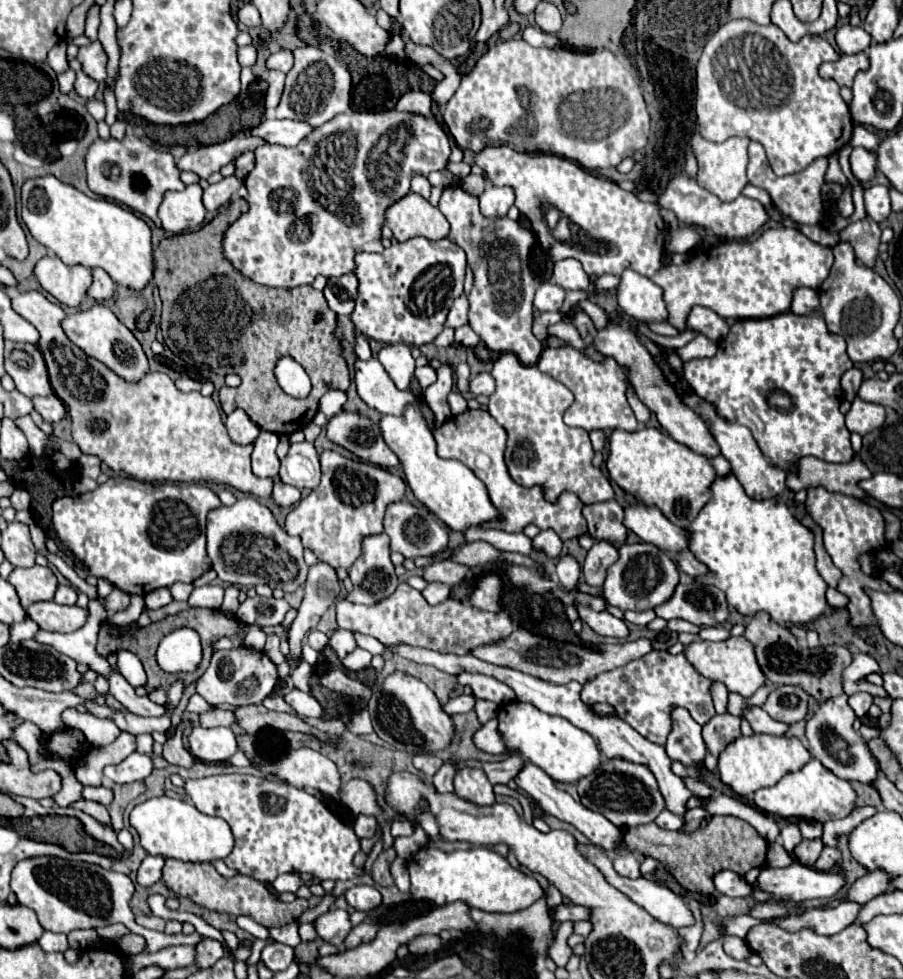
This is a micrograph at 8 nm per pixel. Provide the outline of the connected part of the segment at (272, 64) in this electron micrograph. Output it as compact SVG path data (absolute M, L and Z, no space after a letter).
M280 49L274 55L270 55L270 59L268 59L268 69L278 69L284 73L288 73L292 69L292 65L294 65L294 57L292 57L290 49Z

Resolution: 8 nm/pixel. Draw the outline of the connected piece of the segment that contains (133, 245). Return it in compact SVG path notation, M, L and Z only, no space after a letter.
M54 175L44 177L32 177L26 179L22 185L22 219L32 233L32 237L42 243L48 251L52 251L56 257L60 257L66 265L84 265L84 267L102 267L108 271L108 275L118 283L126 285L130 289L142 289L152 279L152 245L150 245L150 227L136 217L132 211L126 211L124 207L106 201L106 199L92 199L86 197L76 187L56 179Z

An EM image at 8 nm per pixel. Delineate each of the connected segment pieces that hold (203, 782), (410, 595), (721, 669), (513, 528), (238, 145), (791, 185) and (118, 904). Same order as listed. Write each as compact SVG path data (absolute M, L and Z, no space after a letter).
M249 765L218 777L184 779L184 791L198 811L222 817L230 825L236 843L226 857L226 865L240 875L252 877L264 885L270 885L282 873L310 873L316 879L332 881L364 875L364 869L352 863L354 855L360 851L360 839L352 827L336 817L318 797L302 789L268 781Z
M400 583L390 597L374 605L356 605L352 601L340 599L336 603L336 621L342 629L372 635L386 645L408 643L414 647L426 647L438 653L454 655L466 655L474 647L500 641L512 633L512 621L508 613L478 611L454 599L446 599L440 605L428 605L422 593L412 589L408 583Z
M730 635L724 641L696 641L684 647L686 659L692 663L692 667L714 681L720 681L728 687L728 691L740 693L742 697L752 697L756 689L760 689L766 681L764 673L760 671L756 657L754 657L754 647L746 637L734 637Z
M464 411L456 417L452 417L450 421L446 421L444 425L440 425L434 431L434 439L438 443L438 457L444 459L458 459L462 461L466 467L470 467L474 471L474 475L478 479L482 479L482 483L488 489L490 501L492 505L500 511L500 519L492 519L482 523L482 529L502 529L508 533L516 533L522 531L528 523L538 525L540 529L554 529L562 541L584 535L586 529L586 521L582 517L582 507L584 503L574 495L574 493L560 493L560 497L552 503L548 499L544 499L544 489L540 489L540 485L534 487L524 487L518 485L510 473L508 467L504 463L504 447L506 447L506 431L496 423L496 419L484 411Z
M236 135L236 137L232 137L232 139L224 141L224 143L208 145L208 147L202 147L198 151L188 151L178 161L178 169L182 169L182 171L194 171L202 179L208 179L210 173L220 171L224 165L228 165L230 161L234 161L242 153L254 151L260 145L266 145L266 141L260 139L260 137Z
M756 141L750 143L748 147L748 155L750 155L750 163L748 163L748 181L764 191L768 191L772 205L782 211L784 215L788 215L788 219L802 223L802 225L818 225L822 219L822 197L820 197L820 189L824 185L824 173L828 169L828 159L816 159L808 169L794 173L794 175L786 175L786 177L778 177L774 175L764 147Z
M56 857L26 859L20 861L12 871L12 891L16 893L18 903L30 907L38 915L40 925L52 933L68 935L74 929L98 929L112 923L124 923L132 933L146 937L148 953L156 953L168 945L178 945L178 943L198 945L202 941L200 933L192 933L192 935L178 933L168 937L166 933L148 931L140 927L134 921L134 915L128 911L130 897L134 895L134 883L130 881L130 877L116 871L106 871L98 865L64 861Z

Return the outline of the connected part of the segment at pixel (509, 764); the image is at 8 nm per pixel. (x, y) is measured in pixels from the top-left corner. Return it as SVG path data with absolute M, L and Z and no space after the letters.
M512 755L506 761L494 761L494 763L482 763L482 761L466 761L466 763L458 763L458 769L462 765L472 765L472 767L480 767L484 769L484 773L488 775L490 783L508 783L516 777L516 773L520 773L520 769L524 767L524 759L520 755Z

